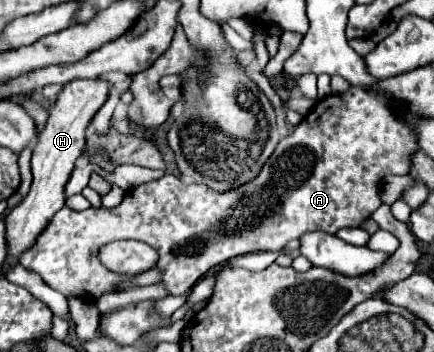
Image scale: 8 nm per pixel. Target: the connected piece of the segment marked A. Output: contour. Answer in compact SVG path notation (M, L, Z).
M348 88L344 94L330 94L318 100L312 112L294 128L294 132L282 138L274 154L266 160L260 174L240 188L216 192L204 184L186 184L178 176L166 174L160 180L140 184L126 192L124 200L116 208L88 208L74 212L68 206L60 208L50 218L46 230L38 234L34 246L18 256L18 264L26 270L40 274L40 278L66 298L80 298L96 302L106 292L116 292L124 282L136 276L114 274L98 260L98 250L114 240L140 240L158 252L154 268L162 272L162 284L170 296L186 294L208 270L250 252L280 252L290 240L300 238L306 232L322 230L336 234L340 228L358 228L368 220L382 204L380 184L390 174L408 174L410 154L418 150L412 130L398 122L394 110L382 98L364 88Z

